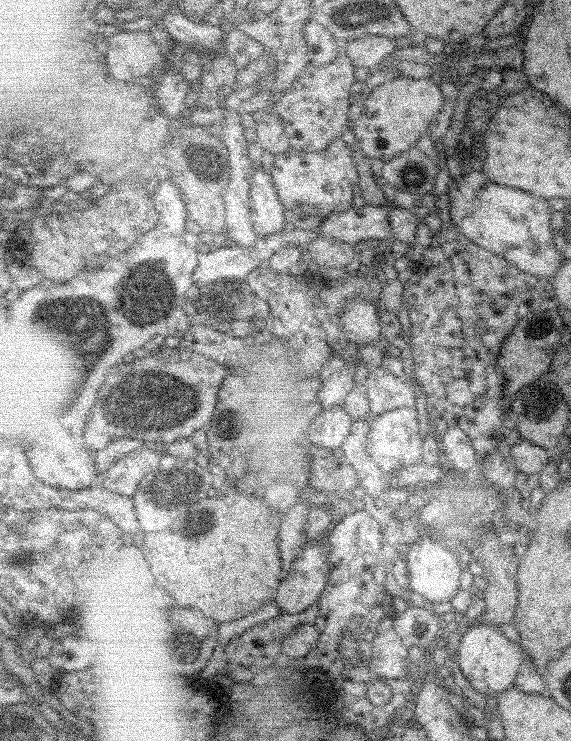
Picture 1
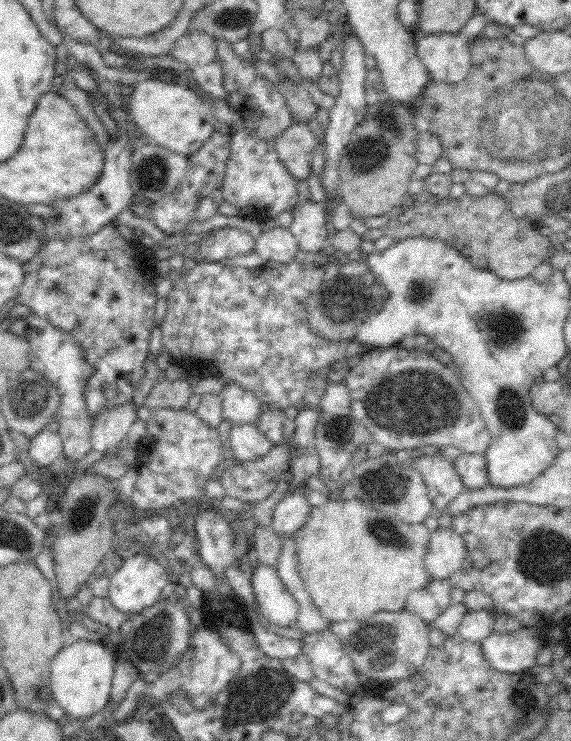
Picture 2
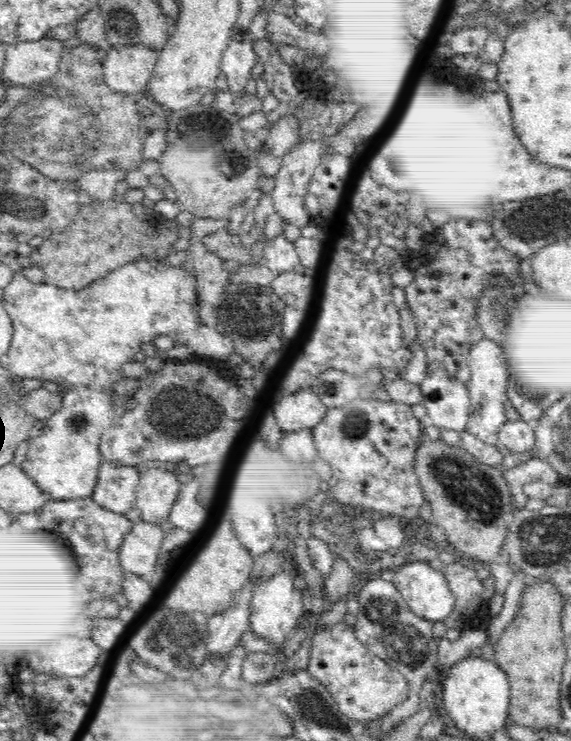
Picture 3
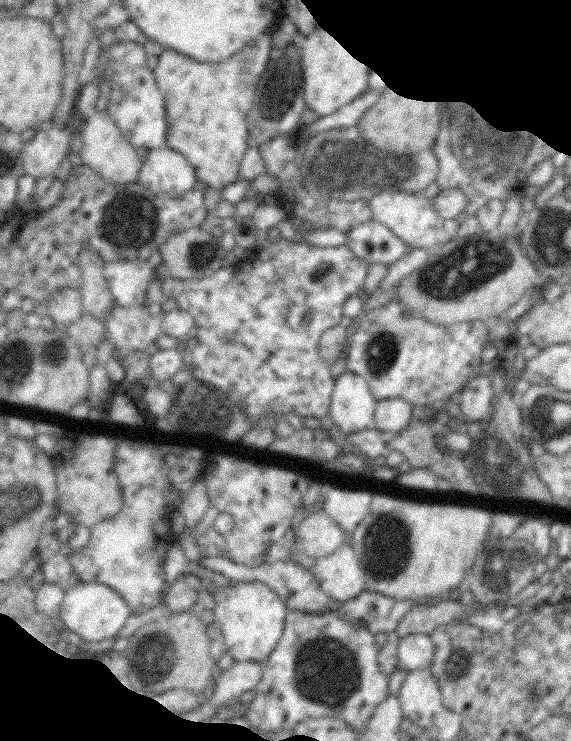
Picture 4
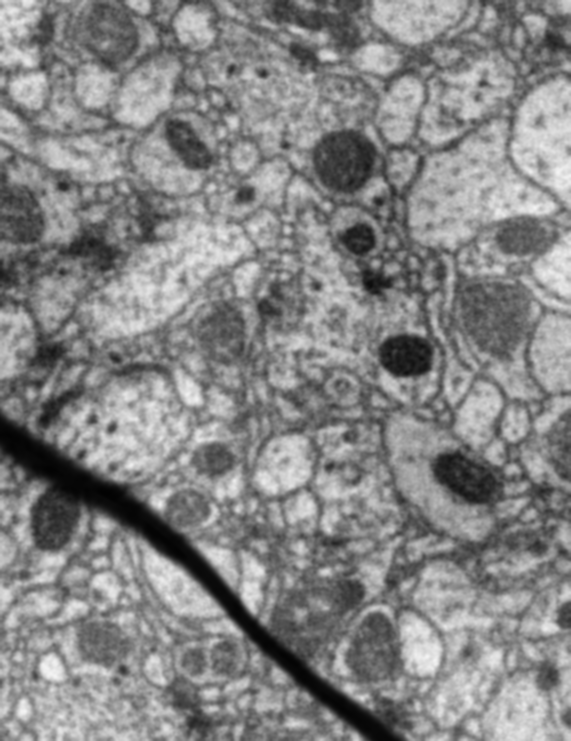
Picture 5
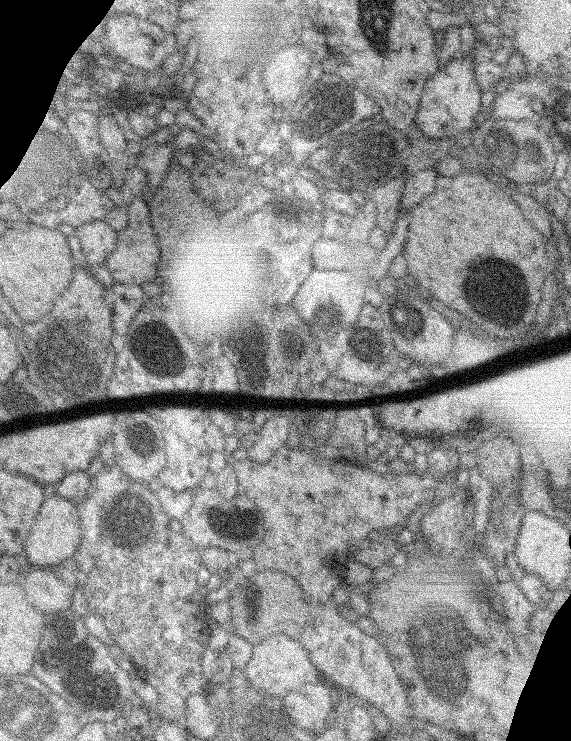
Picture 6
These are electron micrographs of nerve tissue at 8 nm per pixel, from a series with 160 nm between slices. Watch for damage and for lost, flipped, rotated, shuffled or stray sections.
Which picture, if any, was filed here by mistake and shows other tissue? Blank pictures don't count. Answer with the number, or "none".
none

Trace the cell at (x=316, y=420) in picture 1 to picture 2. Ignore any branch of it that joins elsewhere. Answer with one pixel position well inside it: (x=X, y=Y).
(x=247, y=445)

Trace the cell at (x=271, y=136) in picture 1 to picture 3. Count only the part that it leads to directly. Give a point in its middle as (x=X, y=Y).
(x=292, y=181)

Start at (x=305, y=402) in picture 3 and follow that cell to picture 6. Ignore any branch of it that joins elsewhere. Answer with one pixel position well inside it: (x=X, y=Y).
(x=329, y=300)

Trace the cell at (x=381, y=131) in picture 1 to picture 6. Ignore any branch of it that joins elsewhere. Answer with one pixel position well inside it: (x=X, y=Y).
(x=55, y=533)

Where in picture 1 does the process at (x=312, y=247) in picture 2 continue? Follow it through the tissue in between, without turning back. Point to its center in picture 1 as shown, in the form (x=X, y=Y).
(x=268, y=213)

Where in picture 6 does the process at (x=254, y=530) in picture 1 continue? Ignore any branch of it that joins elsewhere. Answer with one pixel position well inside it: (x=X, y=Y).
(x=469, y=246)

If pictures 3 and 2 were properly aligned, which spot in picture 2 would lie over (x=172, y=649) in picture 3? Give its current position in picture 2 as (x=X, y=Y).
(x=379, y=659)

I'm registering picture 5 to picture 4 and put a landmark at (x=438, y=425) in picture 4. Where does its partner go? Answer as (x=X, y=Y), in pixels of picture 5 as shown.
(x=315, y=542)

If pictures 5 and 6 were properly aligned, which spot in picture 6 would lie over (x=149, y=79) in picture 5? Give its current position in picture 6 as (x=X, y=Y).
(x=255, y=686)

